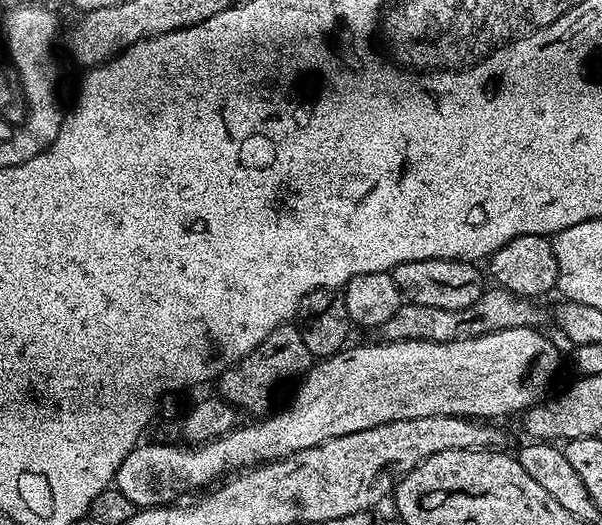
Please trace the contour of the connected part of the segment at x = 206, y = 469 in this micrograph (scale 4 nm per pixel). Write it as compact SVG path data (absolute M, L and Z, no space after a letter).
M512 327L463 341L390 341L386 345L343 348L334 356L319 360L318 366L315 369L313 366L301 378L302 386L295 391L294 402L279 413L271 412L261 419L251 420L254 421L251 425L243 429L235 427L226 436L197 447L178 449L177 444L139 444L126 456L124 463L120 463L116 487L135 507L157 507L175 500L178 481L182 485L209 486L209 481L221 473L276 461L290 453L316 447L328 437L352 435L389 421L428 415L490 419L488 417L502 417L505 413L521 414L545 394L542 392L558 373L558 349L538 332L542 331L534 327Z

